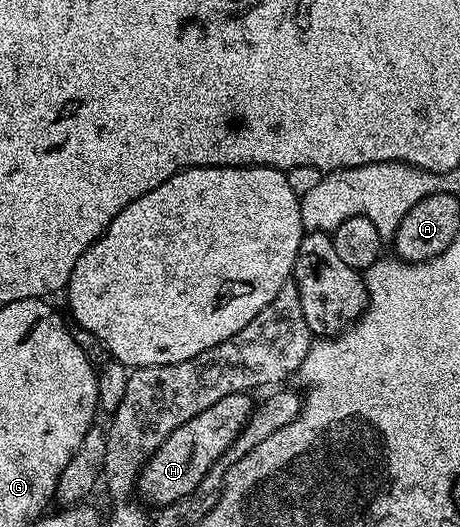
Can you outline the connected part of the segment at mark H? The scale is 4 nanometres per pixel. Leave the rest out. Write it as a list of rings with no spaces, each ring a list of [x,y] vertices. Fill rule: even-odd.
[[[245,392],[229,394],[221,398],[221,402],[209,406],[209,410],[201,410],[201,414],[189,418],[189,422],[177,426],[139,470],[137,492],[144,496],[142,499],[148,505],[166,506],[199,489],[205,474],[224,459],[223,451],[226,453],[230,449],[246,426],[253,411],[251,398]]]

